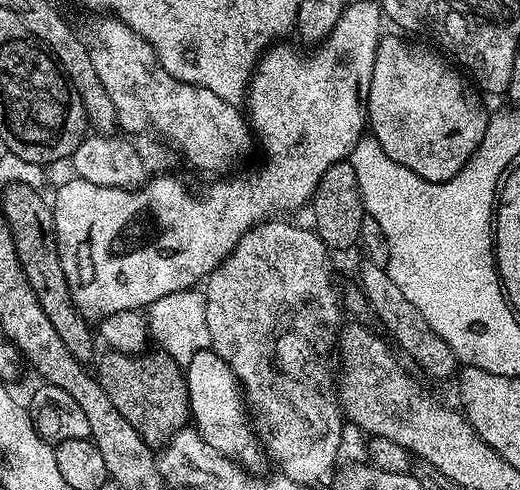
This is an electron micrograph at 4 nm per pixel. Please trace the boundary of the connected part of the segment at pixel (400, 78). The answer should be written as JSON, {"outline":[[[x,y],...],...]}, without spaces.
{"outline":[[[386,34],[375,53],[375,69],[371,73],[367,127],[373,138],[383,145],[383,153],[399,165],[411,169],[419,177],[432,183],[445,183],[455,177],[467,165],[467,161],[479,149],[483,133],[489,124],[490,112],[481,104],[482,96],[468,82],[461,80],[460,70],[452,71],[436,50],[416,47],[400,34]]]}

